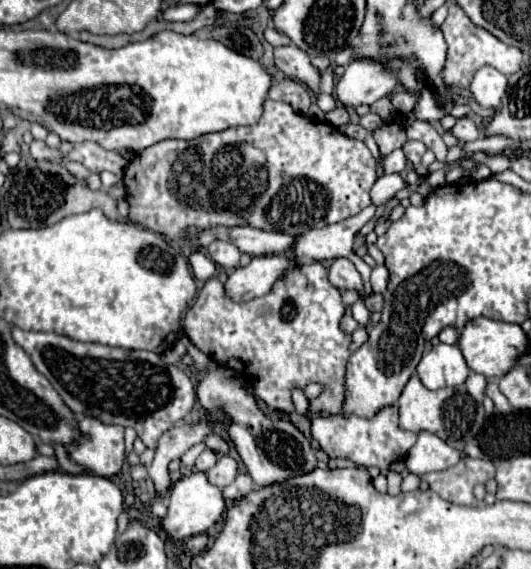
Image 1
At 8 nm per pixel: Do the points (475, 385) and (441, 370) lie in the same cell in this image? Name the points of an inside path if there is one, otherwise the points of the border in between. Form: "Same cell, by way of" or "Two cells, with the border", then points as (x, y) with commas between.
Two cells, with the border (415, 373), (428, 390), (436, 391), (463, 384), (468, 379), (471, 371)

